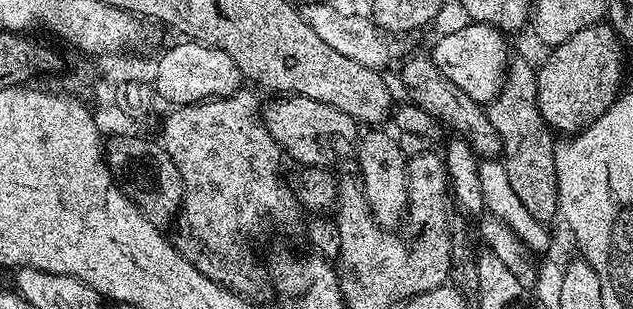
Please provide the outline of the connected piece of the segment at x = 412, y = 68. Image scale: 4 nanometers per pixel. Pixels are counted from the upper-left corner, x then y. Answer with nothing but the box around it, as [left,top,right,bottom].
[399,55,501,158]

